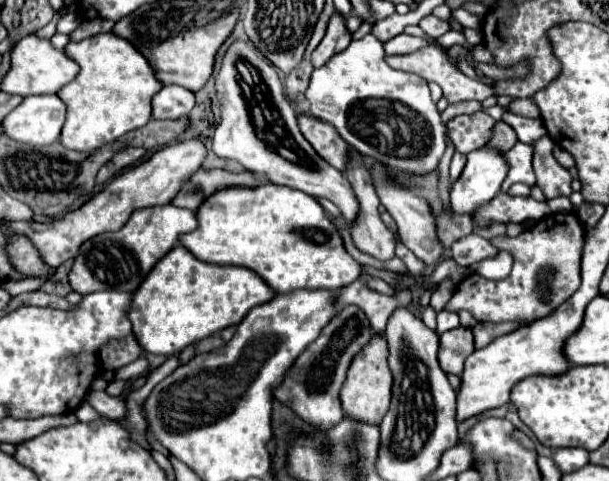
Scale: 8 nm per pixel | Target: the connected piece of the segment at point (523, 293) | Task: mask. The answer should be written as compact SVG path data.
M550 215L544 221L538 221L530 231L524 231L520 237L496 237L496 247L506 247L514 255L514 269L512 273L502 281L488 281L482 277L466 277L454 291L448 305L454 307L454 311L466 309L470 311L478 321L482 323L502 323L502 321L536 321L546 315L550 315L558 305L562 305L566 299L570 299L578 287L580 287L580 257L584 247L584 225L578 221L576 215Z

